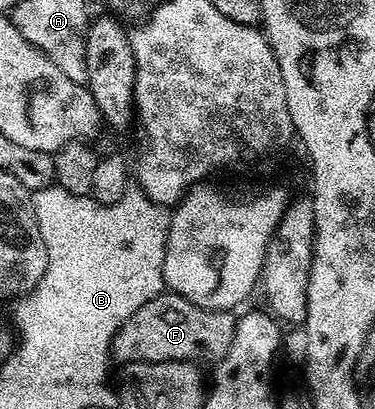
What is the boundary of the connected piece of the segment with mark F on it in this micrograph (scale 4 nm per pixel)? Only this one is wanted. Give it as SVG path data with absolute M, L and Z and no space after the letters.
M163 292L148 304L136 308L116 332L110 345L113 361L127 362L193 362L218 364L232 348L235 315L228 310L209 310L192 304L179 294Z

